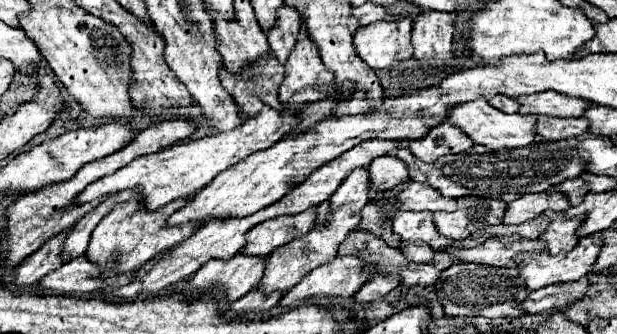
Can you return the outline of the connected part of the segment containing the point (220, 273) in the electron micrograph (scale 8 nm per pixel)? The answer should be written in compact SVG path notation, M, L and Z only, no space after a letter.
M237 254L229 260L211 260L203 264L191 278L189 286L197 288L223 288L227 302L245 296L263 276L263 258Z

